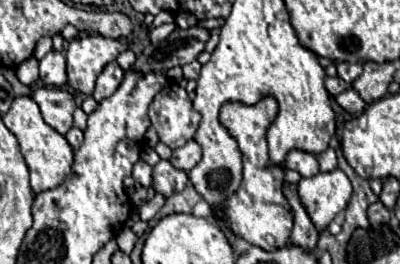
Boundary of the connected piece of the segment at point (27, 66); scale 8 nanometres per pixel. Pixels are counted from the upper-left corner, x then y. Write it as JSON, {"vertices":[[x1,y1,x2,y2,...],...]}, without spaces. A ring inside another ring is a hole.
{"vertices":[[34,56,28,58,28,60,24,60,24,62,16,68,16,74,18,74,18,80,20,80,22,84,26,84,26,86,34,84,34,82,40,78,40,74,38,74,38,60,36,60]]}

